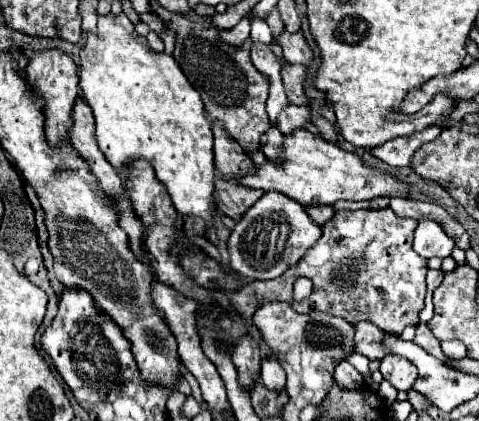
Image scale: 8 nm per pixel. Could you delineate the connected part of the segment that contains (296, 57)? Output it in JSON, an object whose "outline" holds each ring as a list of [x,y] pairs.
{"outline":[[[282,32],[278,38],[274,38],[274,42],[282,48],[284,52],[284,60],[290,64],[312,64],[312,50],[308,48],[302,32]]]}

